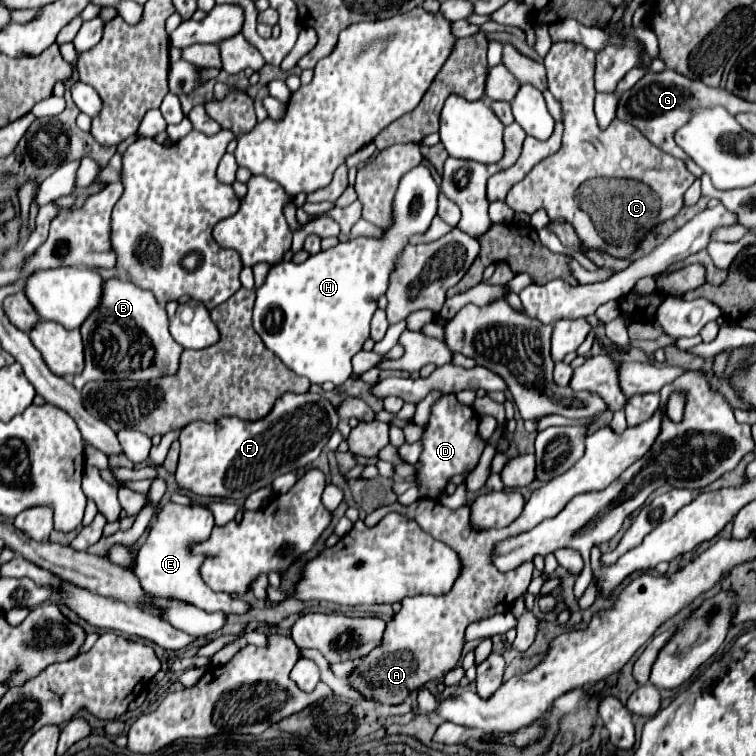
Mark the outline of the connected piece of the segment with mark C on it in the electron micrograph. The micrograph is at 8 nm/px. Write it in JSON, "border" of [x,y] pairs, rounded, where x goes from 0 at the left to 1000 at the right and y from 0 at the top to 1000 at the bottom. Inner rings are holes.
{"border":[[[733,56],[725,71],[720,74],[725,119],[743,140],[743,164],[746,164],[743,193],[735,204],[709,217],[709,222],[704,222],[704,228],[693,238],[688,238],[672,251],[669,270],[680,280],[696,280],[696,283],[720,275],[728,291],[746,288],[749,294],[754,294],[762,302],[762,310],[775,328],[794,328],[812,341],[828,341],[831,336],[839,333],[841,320],[849,317],[862,299],[897,283],[897,278],[905,270],[902,259],[915,246],[921,233],[907,225],[902,212],[876,201],[862,188],[852,185],[852,180],[836,164],[812,159],[802,172],[794,172],[788,167],[788,153],[786,153],[788,119],[783,106],[786,74],[788,69],[762,56]]]}

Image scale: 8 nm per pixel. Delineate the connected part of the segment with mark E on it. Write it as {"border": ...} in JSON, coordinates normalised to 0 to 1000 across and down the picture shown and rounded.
{"border":[[[220,667],[206,690],[201,693],[196,704],[193,720],[185,725],[180,738],[180,754],[177,759],[185,765],[188,778],[206,791],[235,791],[243,794],[259,804],[275,807],[275,810],[296,810],[296,812],[325,812],[331,810],[331,799],[320,791],[302,788],[299,783],[280,783],[270,767],[265,765],[265,746],[270,735],[254,735],[251,722],[259,717],[275,714],[278,704],[283,698],[283,683],[270,669],[238,669],[238,667]]]}

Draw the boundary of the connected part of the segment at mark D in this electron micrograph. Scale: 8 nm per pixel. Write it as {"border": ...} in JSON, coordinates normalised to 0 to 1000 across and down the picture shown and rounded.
{"border":[[[585,521],[569,542],[566,561],[558,571],[558,601],[553,606],[556,619],[550,627],[553,648],[558,659],[574,659],[587,651],[593,635],[601,627],[616,630],[622,622],[630,619],[646,582],[638,582],[632,574],[632,548],[624,542],[624,537],[614,537],[603,529],[601,521]]]}

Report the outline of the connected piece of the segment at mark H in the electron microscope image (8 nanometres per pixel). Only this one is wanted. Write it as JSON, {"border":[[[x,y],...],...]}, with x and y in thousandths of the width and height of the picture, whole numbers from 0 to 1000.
{"border":[[[556,217],[540,225],[529,238],[521,262],[521,296],[508,307],[508,315],[466,315],[463,320],[450,320],[437,331],[426,331],[410,339],[399,349],[370,347],[360,352],[349,376],[339,384],[333,418],[336,437],[347,447],[349,458],[360,463],[394,497],[405,497],[413,508],[426,508],[431,503],[439,503],[444,511],[455,508],[466,497],[466,471],[479,463],[479,455],[489,444],[489,421],[500,407],[500,394],[511,386],[524,339],[540,323],[540,312],[566,304],[571,288],[577,286],[577,267],[579,243],[574,241],[569,225]]]}

